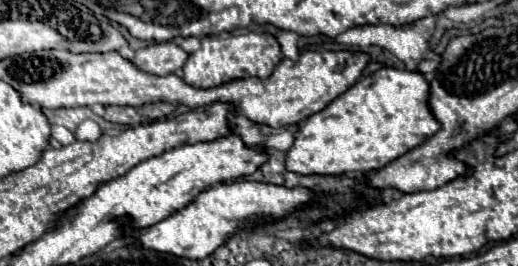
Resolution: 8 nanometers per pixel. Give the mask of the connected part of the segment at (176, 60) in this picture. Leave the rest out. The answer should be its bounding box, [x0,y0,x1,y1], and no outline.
[132,42,188,74]

